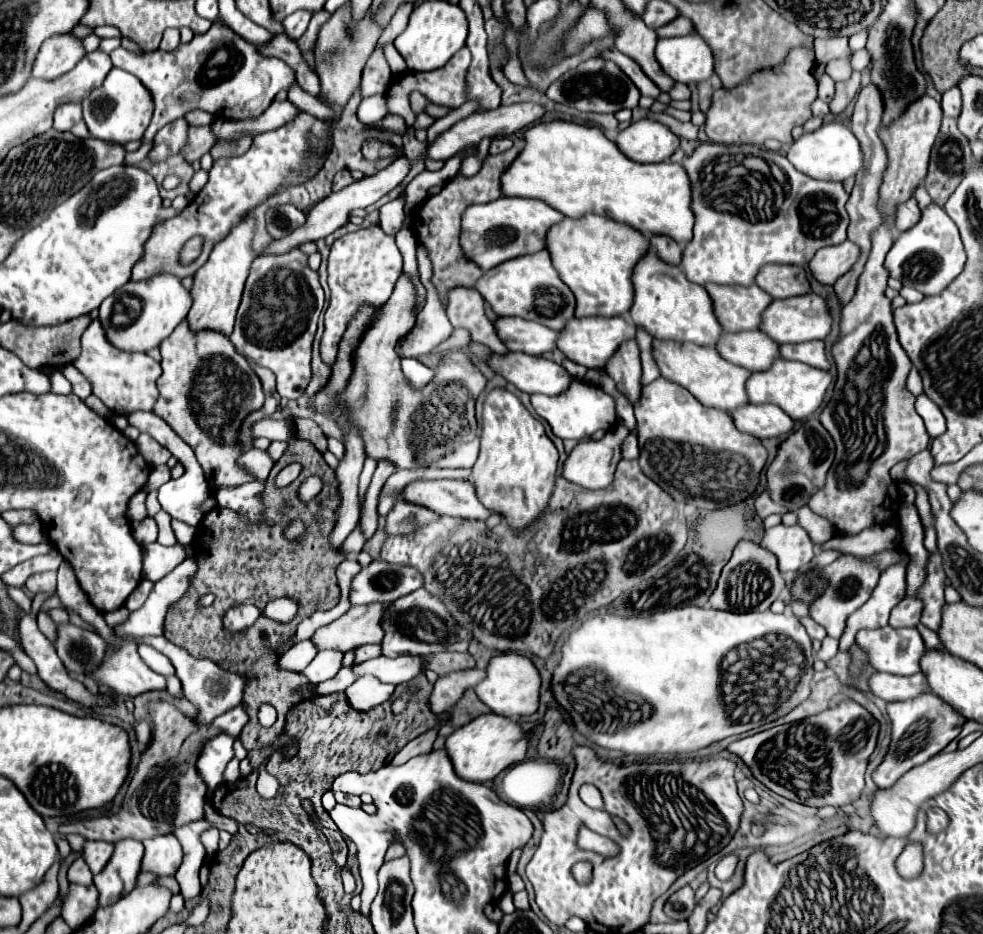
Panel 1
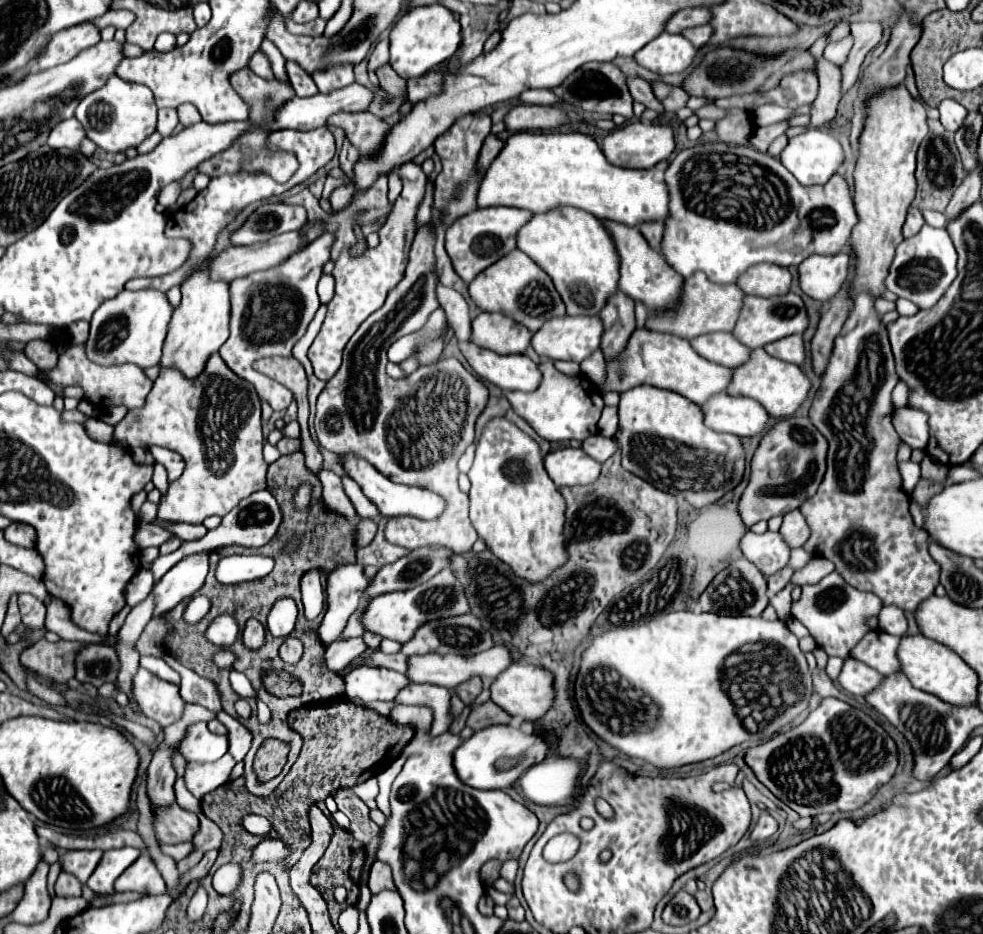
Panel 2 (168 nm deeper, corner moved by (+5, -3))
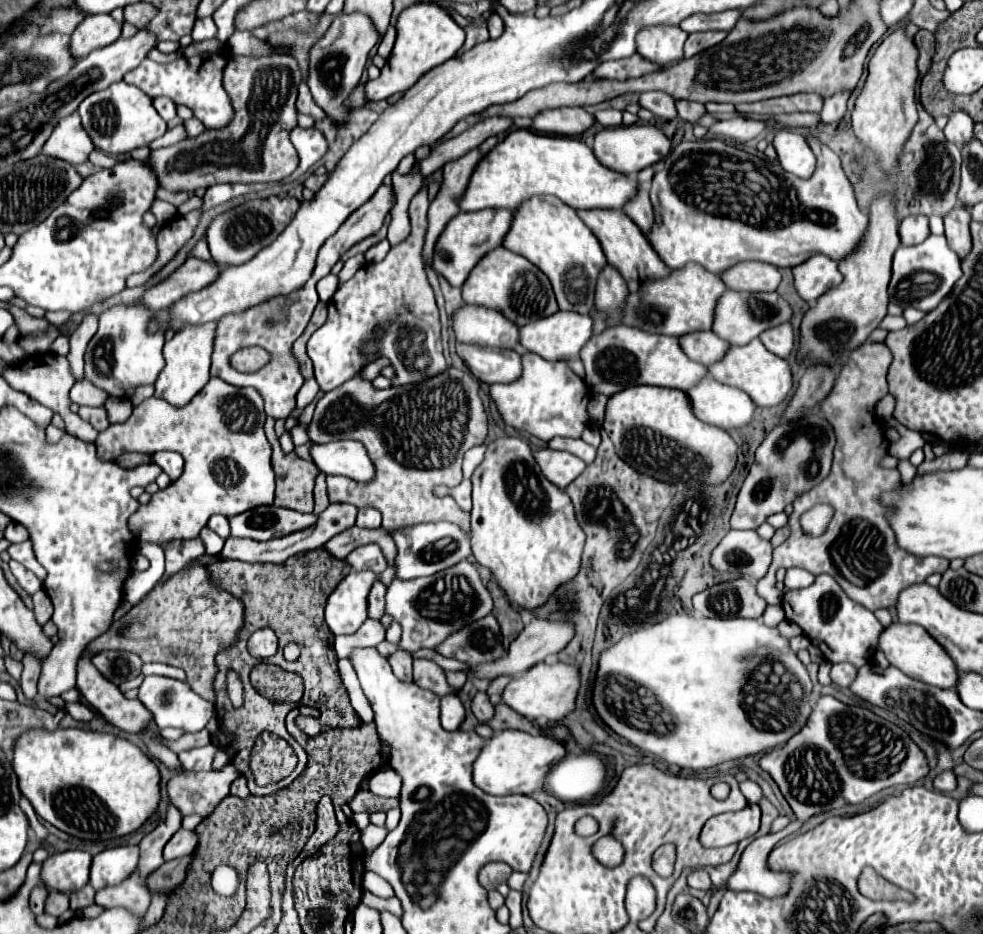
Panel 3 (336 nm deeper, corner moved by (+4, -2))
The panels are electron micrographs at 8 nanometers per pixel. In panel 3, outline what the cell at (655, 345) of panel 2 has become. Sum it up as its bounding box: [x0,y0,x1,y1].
[580,326,708,396]

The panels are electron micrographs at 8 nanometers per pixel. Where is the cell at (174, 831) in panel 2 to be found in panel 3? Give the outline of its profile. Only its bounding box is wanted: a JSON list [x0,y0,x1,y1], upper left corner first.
[164,828,198,862]

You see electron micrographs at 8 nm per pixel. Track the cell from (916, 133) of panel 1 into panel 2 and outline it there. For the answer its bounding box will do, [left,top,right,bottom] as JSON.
[849,85,929,297]

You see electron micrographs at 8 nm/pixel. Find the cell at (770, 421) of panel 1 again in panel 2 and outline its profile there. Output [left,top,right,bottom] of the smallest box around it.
[701,393,769,437]

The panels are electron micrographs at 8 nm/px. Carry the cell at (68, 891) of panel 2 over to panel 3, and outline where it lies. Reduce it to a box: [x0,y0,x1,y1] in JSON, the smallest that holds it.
[44,892,68,918]

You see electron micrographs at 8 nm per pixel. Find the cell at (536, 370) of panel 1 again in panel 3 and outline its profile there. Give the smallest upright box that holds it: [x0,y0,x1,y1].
[456,342,522,382]

